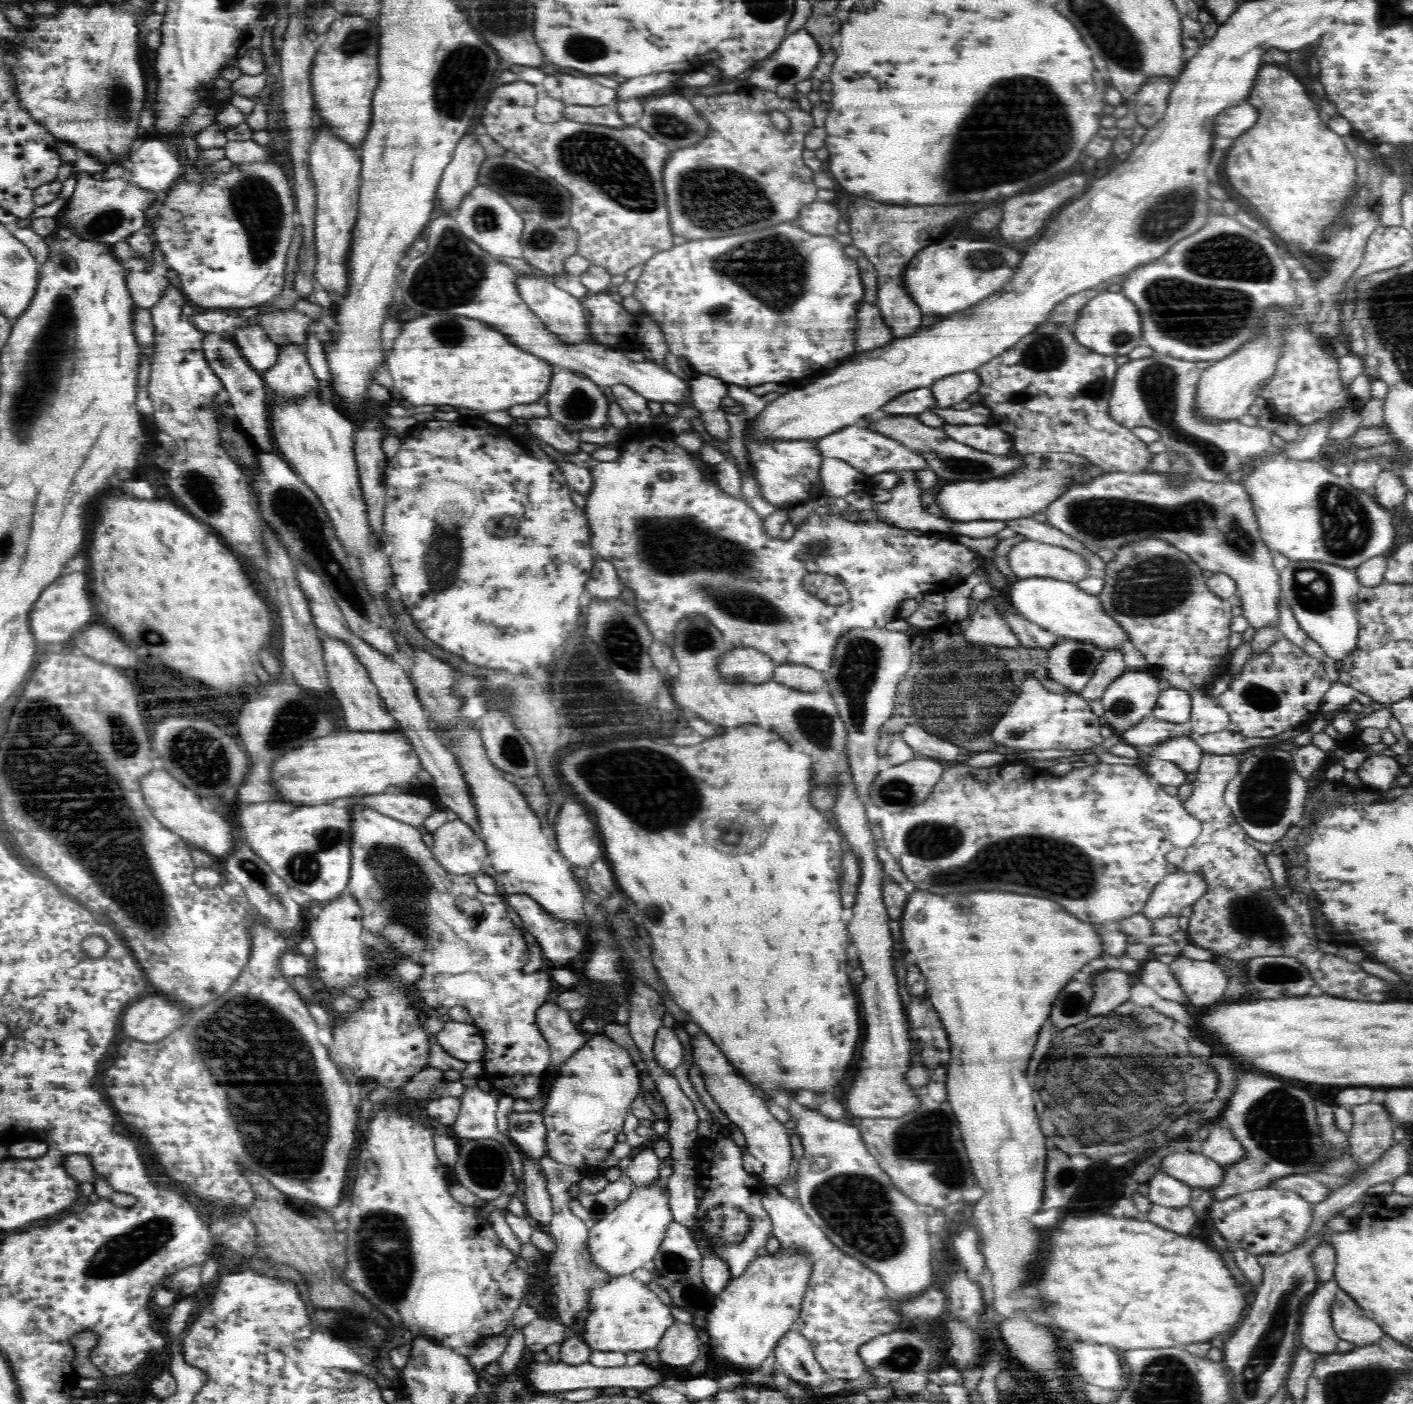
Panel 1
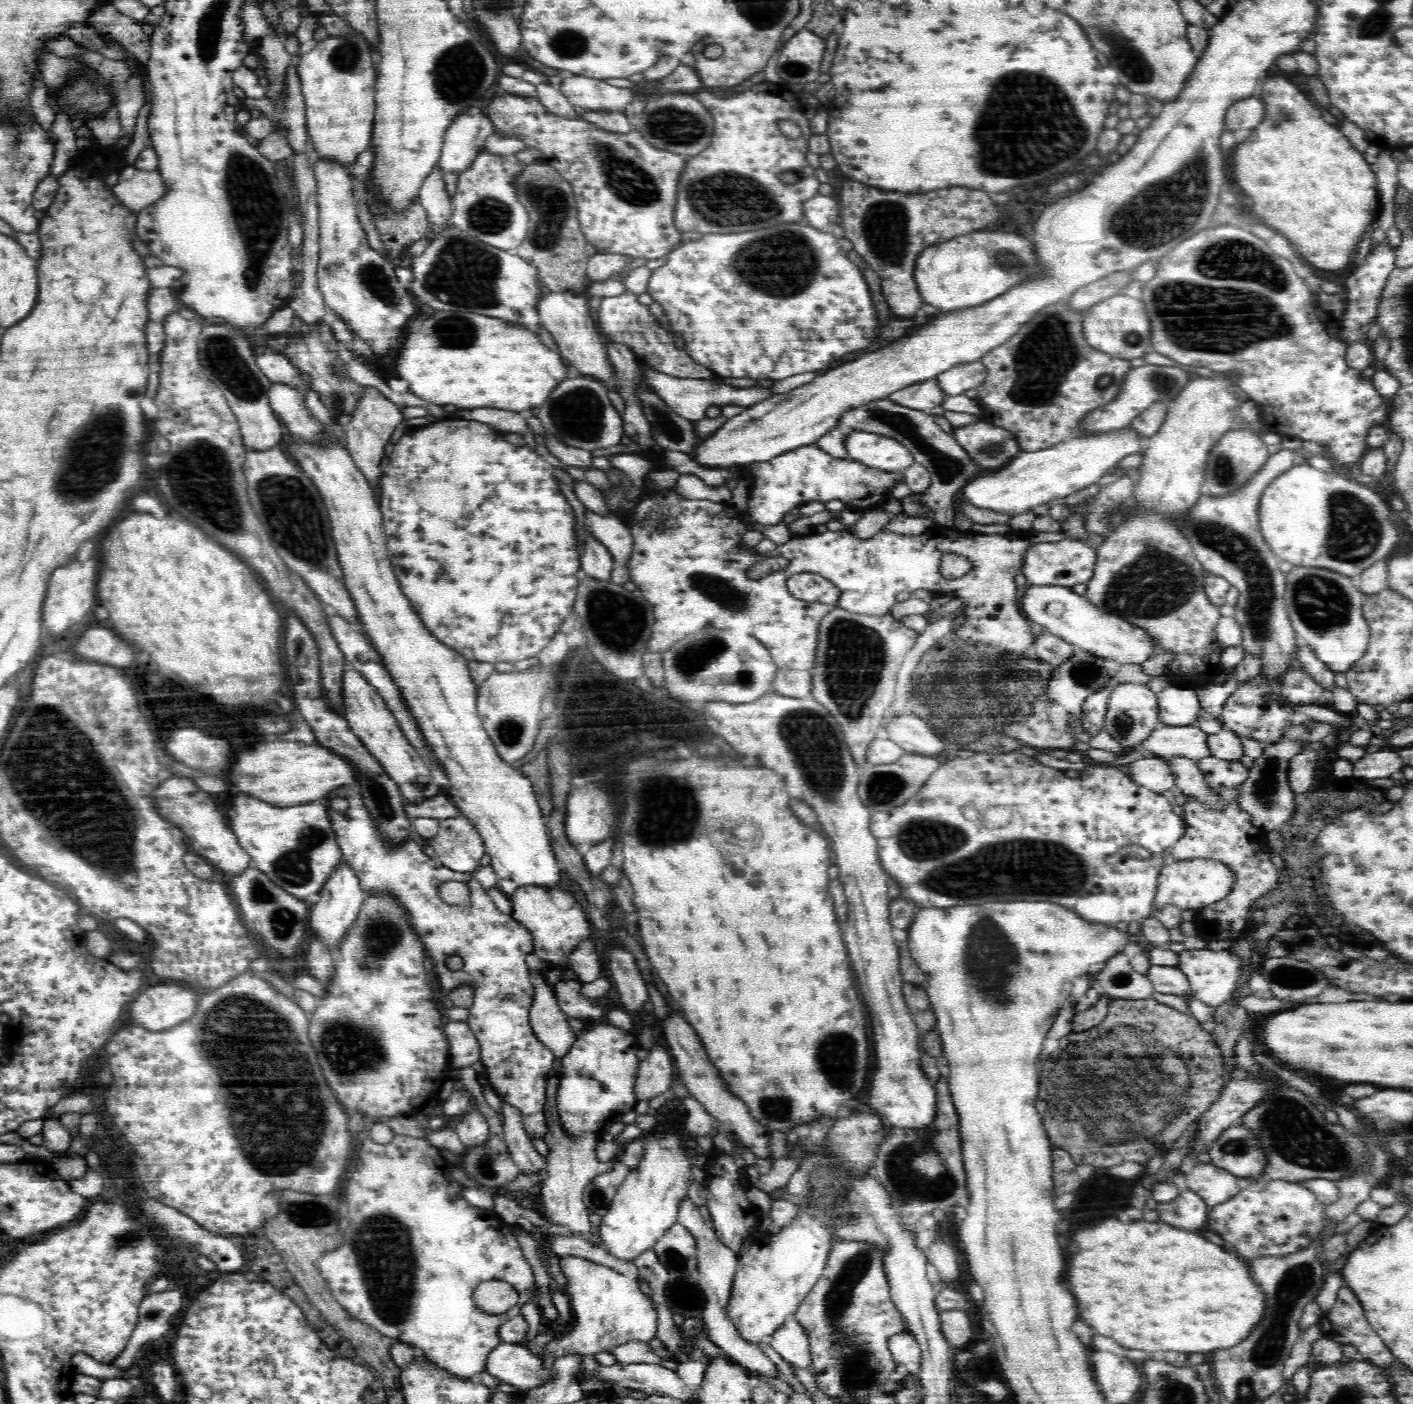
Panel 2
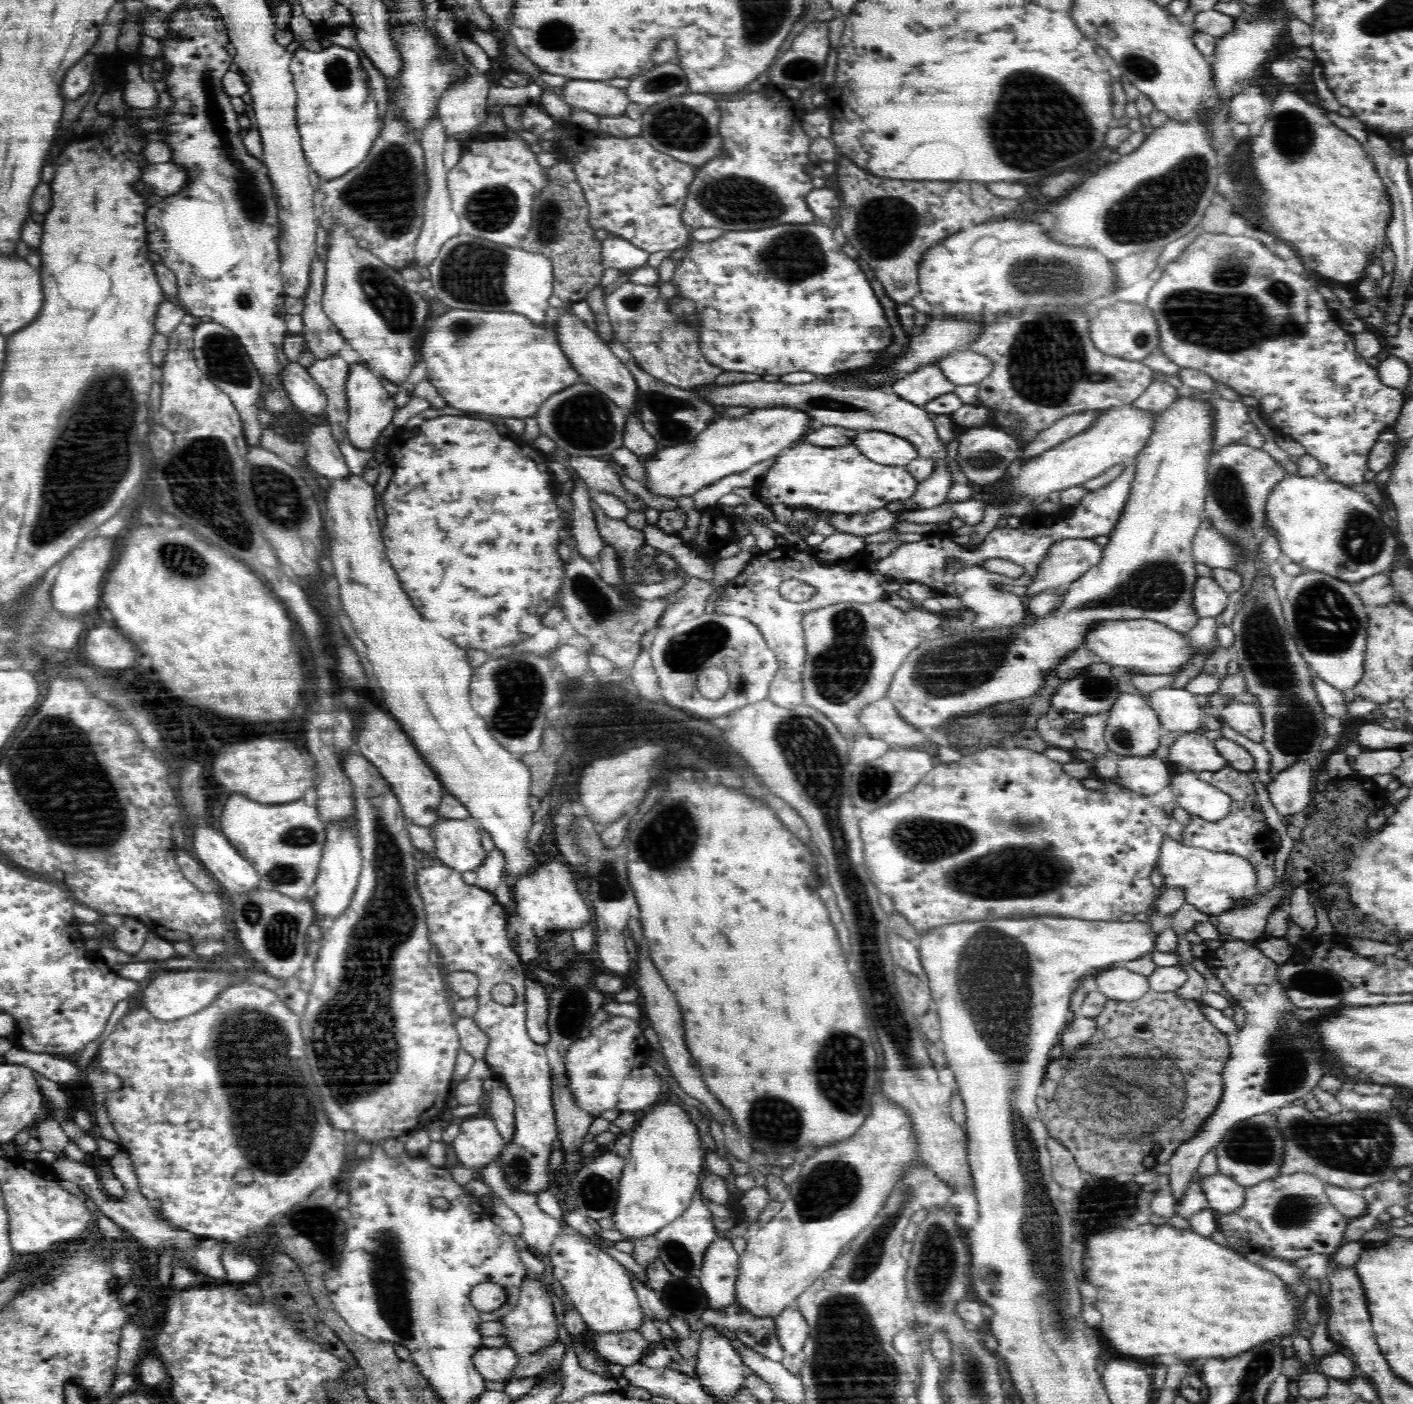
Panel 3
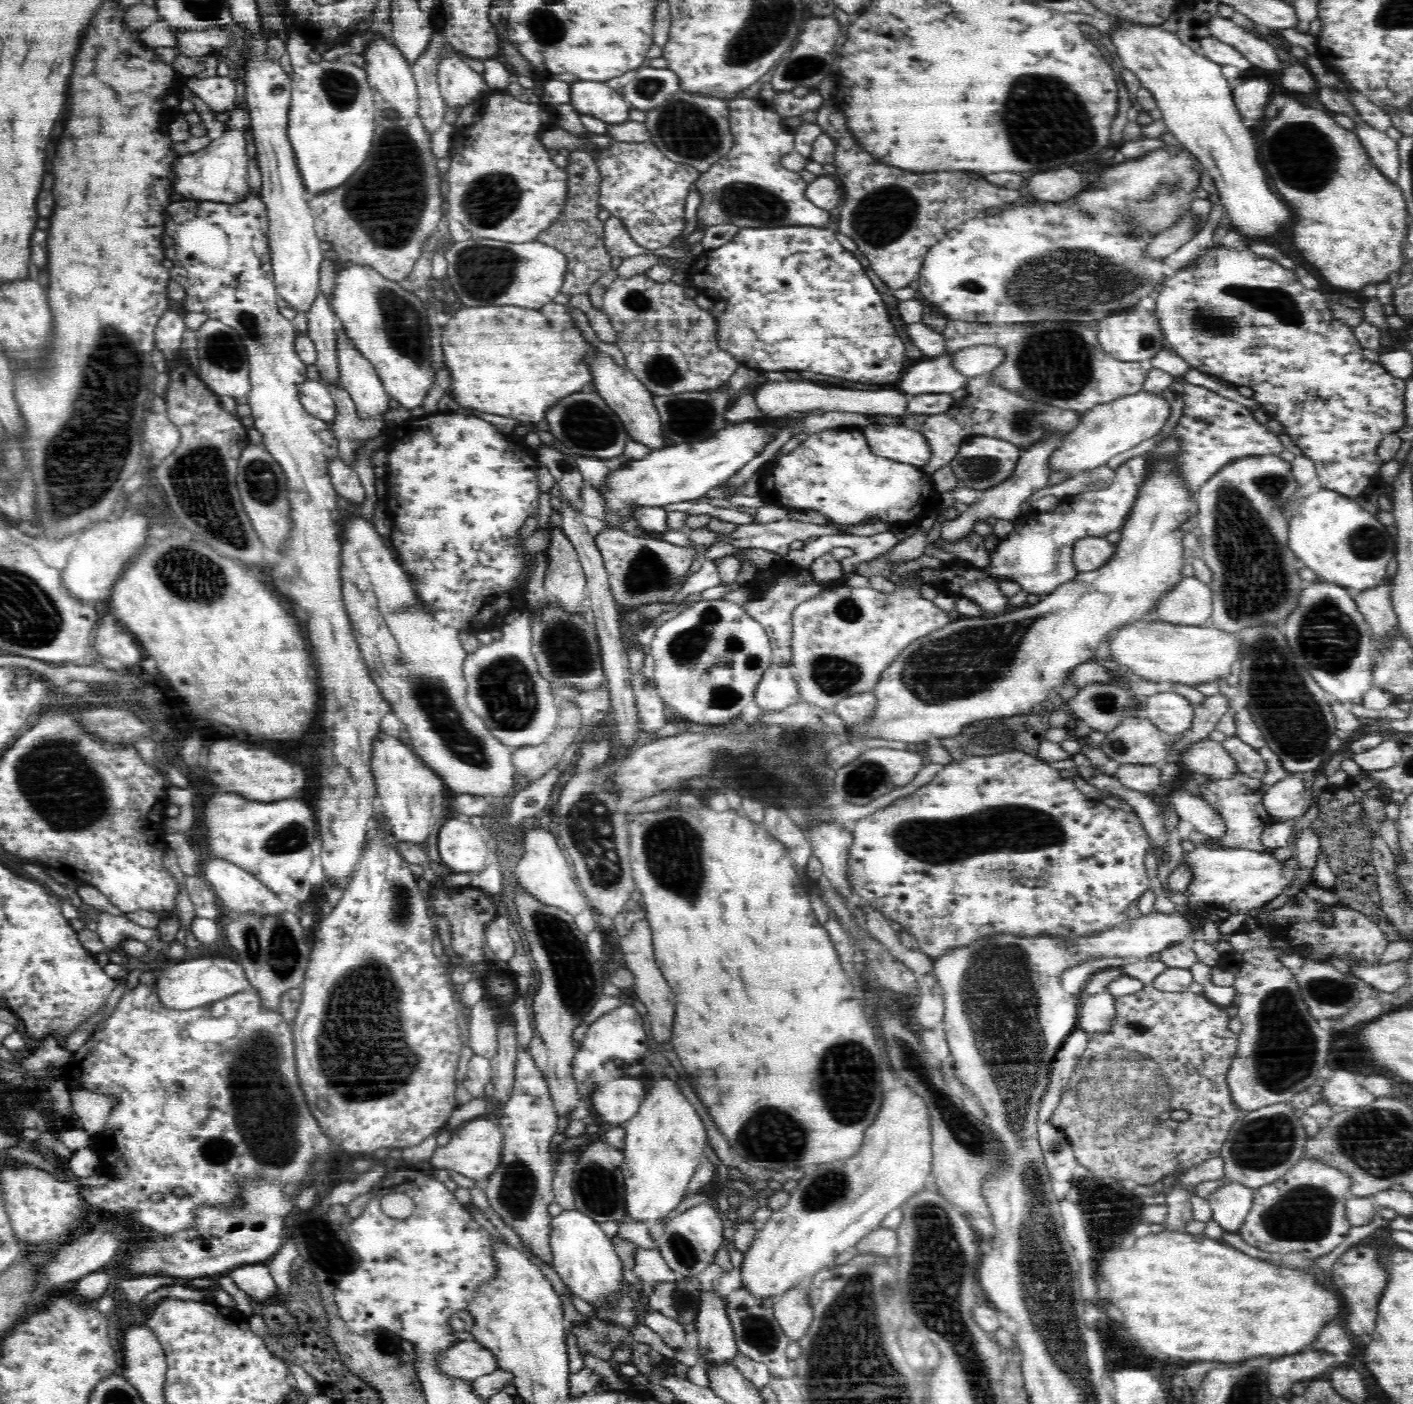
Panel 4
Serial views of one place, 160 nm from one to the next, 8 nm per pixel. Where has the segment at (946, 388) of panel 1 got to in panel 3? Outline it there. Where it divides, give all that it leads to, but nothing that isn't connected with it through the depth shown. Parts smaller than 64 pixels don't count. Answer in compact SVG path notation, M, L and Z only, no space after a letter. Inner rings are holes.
M969 348L955 350L952 354L940 358L937 364L940 370L947 375L947 379L954 382L956 386L976 385L980 380L984 380L993 369L990 357Z

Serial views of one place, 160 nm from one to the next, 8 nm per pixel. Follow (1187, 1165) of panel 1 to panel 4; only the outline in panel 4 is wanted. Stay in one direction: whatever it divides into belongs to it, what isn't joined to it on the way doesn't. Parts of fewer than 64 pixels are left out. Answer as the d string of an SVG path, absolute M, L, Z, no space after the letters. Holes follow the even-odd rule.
M1239 1182L1226 1183L1207 1196L1214 1222L1229 1233L1237 1233L1251 1209L1255 1189Z

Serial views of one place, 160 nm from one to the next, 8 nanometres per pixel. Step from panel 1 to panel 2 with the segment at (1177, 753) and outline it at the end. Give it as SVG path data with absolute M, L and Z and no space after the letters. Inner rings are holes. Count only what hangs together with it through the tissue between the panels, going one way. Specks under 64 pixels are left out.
M1172 758L1172 760L1167 760L1167 763L1174 776L1175 784L1184 795L1188 798L1194 798L1204 805L1216 809L1216 811L1225 807L1225 802L1218 797L1218 793L1214 793L1206 785L1206 780L1204 780L1196 760L1192 760L1192 758Z

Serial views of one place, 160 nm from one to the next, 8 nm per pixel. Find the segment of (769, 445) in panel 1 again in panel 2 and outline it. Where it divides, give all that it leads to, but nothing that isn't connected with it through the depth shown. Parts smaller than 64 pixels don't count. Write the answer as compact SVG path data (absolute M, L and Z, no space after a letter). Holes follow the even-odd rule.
M816 443L801 446L779 454L764 462L747 465L747 474L754 477L754 487L749 490L749 501L746 513L757 522L766 526L782 523L784 514L789 514L792 508L800 507L810 500L844 500L852 508L870 508L878 504L890 486L896 480L904 478L903 471L876 470L863 462L852 462L844 458L834 458L824 452Z

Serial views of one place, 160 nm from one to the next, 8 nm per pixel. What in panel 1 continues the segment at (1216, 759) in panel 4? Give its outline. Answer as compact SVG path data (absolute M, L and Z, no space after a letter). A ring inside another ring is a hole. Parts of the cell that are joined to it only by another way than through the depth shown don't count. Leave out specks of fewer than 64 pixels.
M1150 716L1140 721L1130 729L1126 729L1122 734L1126 743L1132 746L1152 746L1159 745L1160 742L1171 739L1175 736L1182 737L1188 735L1193 739L1188 723L1173 723L1157 719Z

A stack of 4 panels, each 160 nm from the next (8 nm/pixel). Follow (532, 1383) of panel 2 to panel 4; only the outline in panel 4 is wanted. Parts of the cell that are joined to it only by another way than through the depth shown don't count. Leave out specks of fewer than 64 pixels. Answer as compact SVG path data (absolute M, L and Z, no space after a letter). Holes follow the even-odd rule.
M455 1341L441 1351L436 1360L437 1369L445 1377L456 1381L473 1382L476 1378L499 1370L496 1355L476 1341Z

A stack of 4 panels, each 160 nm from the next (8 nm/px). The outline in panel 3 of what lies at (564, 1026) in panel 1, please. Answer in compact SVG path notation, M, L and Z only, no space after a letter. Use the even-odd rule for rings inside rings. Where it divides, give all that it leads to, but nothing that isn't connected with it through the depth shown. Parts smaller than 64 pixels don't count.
M534 979L526 981L526 1028L531 1040L538 1045L549 1042L548 1032L548 991L543 983Z

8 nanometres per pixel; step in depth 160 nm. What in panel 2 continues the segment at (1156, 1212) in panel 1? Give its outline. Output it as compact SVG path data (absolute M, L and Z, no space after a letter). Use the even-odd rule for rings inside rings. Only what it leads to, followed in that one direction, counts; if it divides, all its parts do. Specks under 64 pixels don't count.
M1186 1189L1170 1202L1157 1202L1159 1220L1184 1230L1200 1230L1206 1225L1209 1205L1193 1190Z

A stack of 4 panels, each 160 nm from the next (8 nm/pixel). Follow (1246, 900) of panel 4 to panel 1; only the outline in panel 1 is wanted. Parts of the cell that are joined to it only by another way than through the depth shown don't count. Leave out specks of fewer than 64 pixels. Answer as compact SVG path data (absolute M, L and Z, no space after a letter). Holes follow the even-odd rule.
M1195 871L1168 873L1152 892L1142 914L1156 919L1166 915L1179 915L1185 906L1193 906L1206 896L1209 888L1203 874Z

